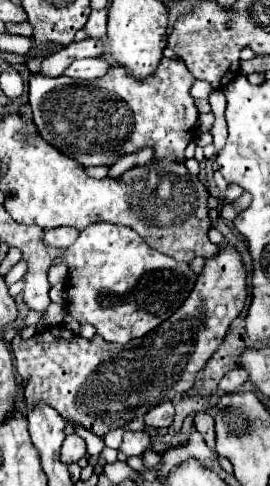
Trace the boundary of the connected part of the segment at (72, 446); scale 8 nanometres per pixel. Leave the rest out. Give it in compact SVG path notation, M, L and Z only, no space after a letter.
M68 435L62 443L62 453L60 453L60 459L62 463L70 465L70 463L76 463L80 457L86 455L86 443L82 437L78 435Z

